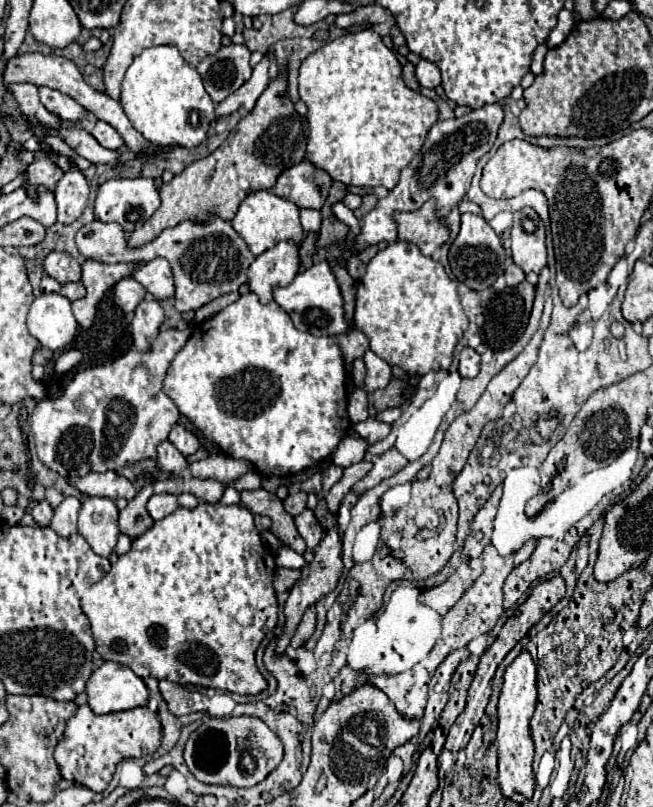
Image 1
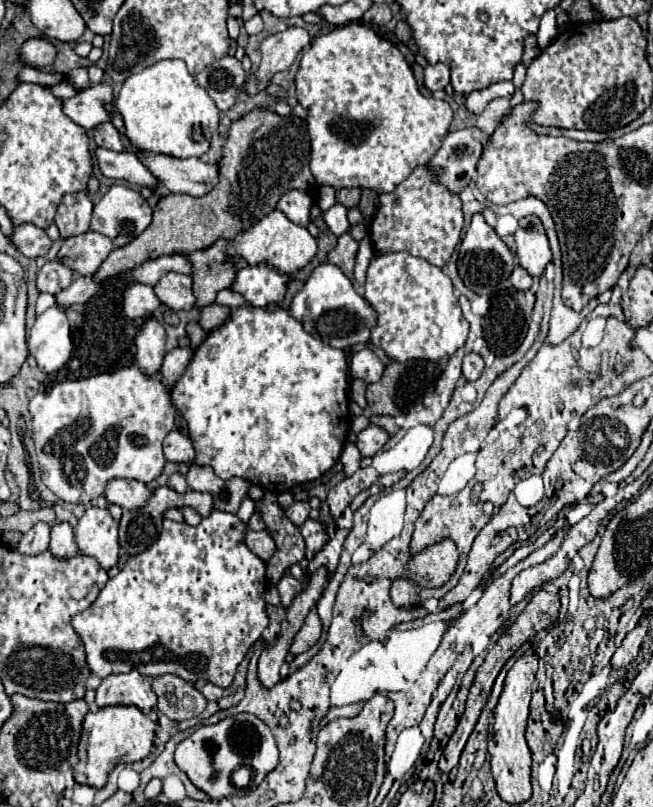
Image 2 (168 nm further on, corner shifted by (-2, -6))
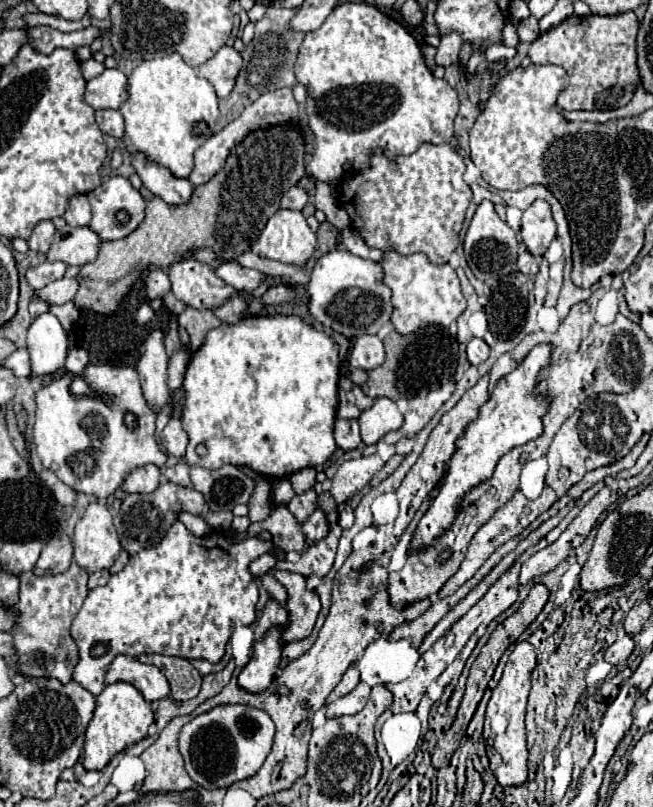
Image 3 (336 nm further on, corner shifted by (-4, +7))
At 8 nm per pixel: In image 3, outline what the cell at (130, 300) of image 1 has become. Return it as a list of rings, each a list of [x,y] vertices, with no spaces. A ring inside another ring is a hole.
[[[149,270],[147,280],[145,280],[145,290],[147,290],[149,300],[163,298],[167,292],[171,292],[171,282],[165,270]]]

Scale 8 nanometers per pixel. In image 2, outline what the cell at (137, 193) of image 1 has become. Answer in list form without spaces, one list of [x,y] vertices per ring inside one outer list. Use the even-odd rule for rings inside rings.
[[[111,185],[109,191],[103,195],[103,199],[93,207],[91,231],[107,235],[115,243],[115,247],[121,247],[133,241],[137,235],[141,235],[151,225],[151,219],[153,219],[153,209],[139,191],[125,185]]]

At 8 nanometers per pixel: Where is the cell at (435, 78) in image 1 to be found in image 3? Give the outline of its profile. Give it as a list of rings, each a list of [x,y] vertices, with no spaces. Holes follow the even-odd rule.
[[[449,32],[449,34],[441,36],[441,44],[439,44],[439,48],[437,48],[437,56],[435,56],[437,64],[439,64],[439,66],[455,64],[461,46],[463,46],[463,40],[461,40],[459,32]]]

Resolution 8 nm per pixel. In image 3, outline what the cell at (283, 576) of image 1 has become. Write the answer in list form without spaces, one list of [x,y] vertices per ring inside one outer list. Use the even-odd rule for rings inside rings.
[[[275,572],[275,578],[285,586],[287,590],[287,616],[289,622],[285,630],[281,632],[283,642],[303,640],[311,634],[317,614],[321,610],[321,602],[315,592],[305,588],[305,578],[293,572]]]

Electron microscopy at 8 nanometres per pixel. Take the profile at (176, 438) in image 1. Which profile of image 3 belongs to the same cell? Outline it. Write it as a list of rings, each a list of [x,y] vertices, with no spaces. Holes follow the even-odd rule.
[[[169,418],[167,426],[163,428],[161,440],[163,440],[163,446],[167,448],[167,452],[171,456],[177,456],[177,458],[185,456],[185,448],[187,448],[189,438],[187,438],[187,434],[185,434],[179,418]]]

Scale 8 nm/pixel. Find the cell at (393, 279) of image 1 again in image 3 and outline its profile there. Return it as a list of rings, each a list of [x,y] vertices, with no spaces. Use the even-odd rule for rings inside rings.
[[[393,250],[385,252],[381,260],[385,270],[385,284],[393,290],[393,316],[391,322],[399,334],[415,332],[427,324],[449,326],[465,310],[465,298],[461,294],[459,278],[449,264],[435,266],[427,260],[425,254],[401,256]]]

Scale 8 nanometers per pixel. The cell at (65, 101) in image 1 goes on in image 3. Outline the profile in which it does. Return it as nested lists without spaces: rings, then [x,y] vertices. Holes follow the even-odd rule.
[[[105,70],[101,76],[87,82],[85,102],[97,108],[117,110],[127,100],[127,76],[121,70]]]

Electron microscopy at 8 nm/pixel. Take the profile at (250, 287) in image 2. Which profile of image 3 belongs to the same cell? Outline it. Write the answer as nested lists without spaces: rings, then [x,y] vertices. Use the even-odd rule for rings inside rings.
[[[225,262],[221,266],[215,268],[215,274],[225,280],[229,286],[237,288],[237,290],[245,290],[245,292],[251,292],[255,290],[261,280],[263,280],[263,274],[257,272],[257,270],[247,270],[245,266],[237,264],[237,262]]]

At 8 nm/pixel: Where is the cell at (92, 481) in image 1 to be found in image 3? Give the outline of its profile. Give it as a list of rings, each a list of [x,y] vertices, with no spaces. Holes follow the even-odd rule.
[[[145,464],[145,466],[133,470],[127,476],[127,480],[123,484],[123,490],[125,492],[137,492],[137,494],[149,494],[161,484],[159,482],[159,474],[161,474],[161,470],[157,466]]]

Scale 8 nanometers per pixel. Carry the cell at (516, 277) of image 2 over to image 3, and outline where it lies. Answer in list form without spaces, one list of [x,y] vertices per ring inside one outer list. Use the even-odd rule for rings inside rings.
[[[531,252],[519,254],[517,266],[519,266],[519,270],[521,270],[523,274],[527,274],[527,276],[535,276],[535,274],[539,272],[539,260],[537,260]]]

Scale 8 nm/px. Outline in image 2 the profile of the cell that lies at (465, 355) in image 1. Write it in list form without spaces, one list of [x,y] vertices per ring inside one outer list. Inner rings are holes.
[[[467,353],[467,355],[463,357],[463,377],[465,377],[467,381],[479,379],[483,367],[485,367],[485,363],[483,363],[483,359],[481,359],[477,353]]]

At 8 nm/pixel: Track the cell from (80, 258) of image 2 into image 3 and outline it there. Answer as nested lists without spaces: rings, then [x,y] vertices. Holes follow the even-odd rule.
[[[65,226],[63,230],[55,232],[55,240],[47,252],[47,260],[49,262],[61,260],[65,264],[83,266],[97,258],[99,244],[101,244],[99,236],[89,226],[83,228]]]

